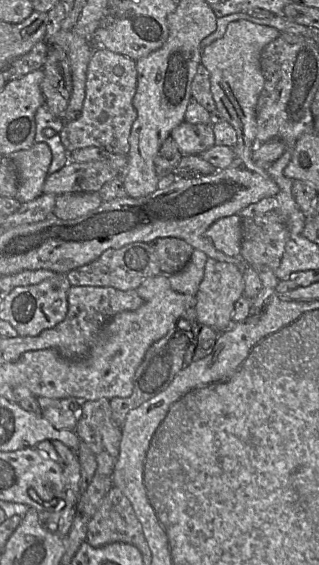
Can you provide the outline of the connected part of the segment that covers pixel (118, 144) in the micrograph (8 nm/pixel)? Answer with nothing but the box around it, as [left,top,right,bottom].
[60,47,136,155]

